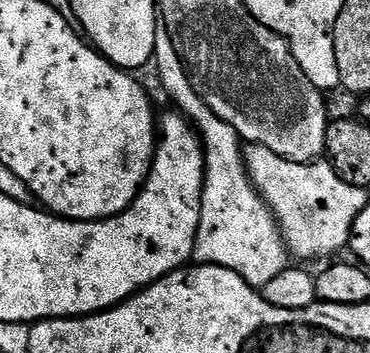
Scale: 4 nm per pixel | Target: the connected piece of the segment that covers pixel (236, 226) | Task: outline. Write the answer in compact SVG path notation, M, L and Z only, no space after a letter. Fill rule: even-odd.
M164 28L155 32L152 65L157 66L161 86L173 97L177 105L174 107L192 122L205 148L205 187L201 193L199 232L195 236L192 261L202 266L231 268L254 288L271 284L279 272L290 269L291 255L268 204L257 195L257 189L249 182L240 136L231 124L219 120L219 116L215 116L215 112L211 112L211 108L207 108L195 92L179 60L179 52L175 52L171 36L167 36Z

